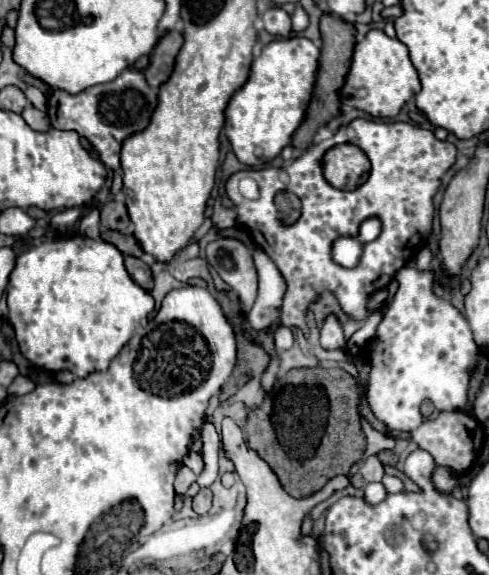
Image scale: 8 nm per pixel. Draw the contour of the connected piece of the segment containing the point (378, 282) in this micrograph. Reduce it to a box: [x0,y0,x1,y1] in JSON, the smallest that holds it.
[226,119,456,337]

